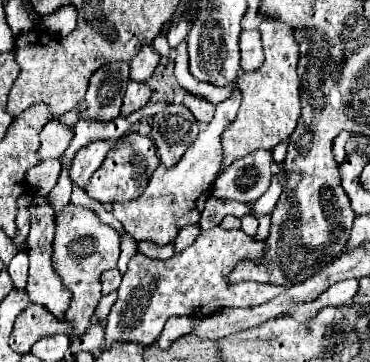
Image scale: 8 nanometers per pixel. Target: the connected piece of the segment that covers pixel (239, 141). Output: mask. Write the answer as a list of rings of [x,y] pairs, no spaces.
[[[264,17],[260,23],[260,33],[262,33],[262,47],[264,47],[264,63],[256,71],[242,72],[238,75],[237,84],[242,91],[242,103],[238,117],[226,127],[222,135],[222,167],[220,173],[234,163],[234,159],[240,159],[260,147],[264,149],[274,149],[282,139],[288,139],[292,131],[296,129],[298,117],[300,117],[300,93],[298,93],[298,75],[296,75],[296,65],[298,65],[298,55],[300,55],[300,45],[294,37],[294,29],[286,25],[284,21],[276,17]]]

